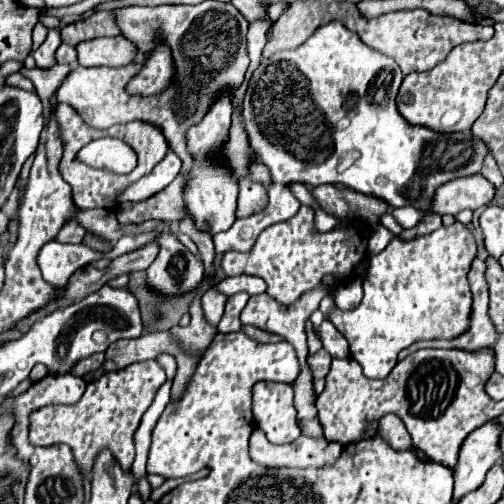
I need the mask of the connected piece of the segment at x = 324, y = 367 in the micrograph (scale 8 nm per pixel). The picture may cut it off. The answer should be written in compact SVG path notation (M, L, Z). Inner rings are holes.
M324 348L318 350L316 354L308 354L308 366L310 366L314 378L324 378L326 372L330 370L330 362L332 362L332 356L328 356L328 352L324 352Z

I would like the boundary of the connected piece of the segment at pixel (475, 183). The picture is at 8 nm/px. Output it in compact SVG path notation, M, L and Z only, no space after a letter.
M480 174L468 178L456 178L436 188L436 214L456 216L460 210L476 210L490 204L494 198L494 186Z

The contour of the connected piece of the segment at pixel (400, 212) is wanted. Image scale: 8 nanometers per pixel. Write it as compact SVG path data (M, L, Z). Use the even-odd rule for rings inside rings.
M406 206L406 208L396 208L394 212L394 218L398 220L398 224L402 224L402 228L414 228L420 218L424 218L424 212L412 208L412 206Z

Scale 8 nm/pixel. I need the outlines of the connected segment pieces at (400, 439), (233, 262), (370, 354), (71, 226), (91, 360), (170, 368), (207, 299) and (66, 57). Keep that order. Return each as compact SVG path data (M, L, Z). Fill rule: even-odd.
M386 414L386 416L380 418L378 434L382 434L382 438L394 450L410 450L410 446L412 446L410 436L406 432L406 426L404 426L404 422L396 414Z
M302 206L298 214L292 216L290 220L278 222L266 228L258 236L256 244L252 246L252 252L244 252L244 254L226 252L222 260L222 270L228 276L238 276L238 274L260 276L268 284L266 292L274 300L286 306L296 302L304 292L320 286L326 274L334 274L340 280L350 278L356 266L366 256L366 240L370 236L370 230L360 222L354 222L348 228L340 228L340 230L326 232L326 234L316 234L312 228L314 228L314 210L308 206ZM346 238L360 238L362 248L348 244Z
M454 222L448 228L442 226L436 232L428 236L420 236L416 240L394 238L386 250L372 256L372 262L364 280L362 302L354 310L344 312L340 308L332 308L328 314L328 320L332 320L336 330L348 340L350 356L362 366L368 378L388 376L388 372L398 362L396 360L398 352L418 340L456 338L468 330L468 320L472 314L472 292L468 284L468 272L476 255L477 244L474 236L466 226L462 226L460 222Z
M68 220L68 224L64 224L64 228L60 228L60 232L56 234L56 242L64 244L82 244L86 230L76 224L76 220Z
M92 354L92 356L88 356L88 358L78 360L78 364L74 364L74 366L70 368L68 374L84 376L86 372L94 372L94 370L98 370L98 368L102 366L102 362L104 362L104 354Z
M160 355L160 358L158 358L158 364L160 364L160 366L166 370L166 376L168 376L168 380L172 380L172 378L174 378L174 374L176 374L176 360L172 358L172 355Z
M218 290L206 292L202 296L202 308L204 308L204 316L208 322L220 322L222 314L224 314L224 304L226 304L226 296Z
M60 44L56 50L56 62L58 64L76 64L76 48Z

